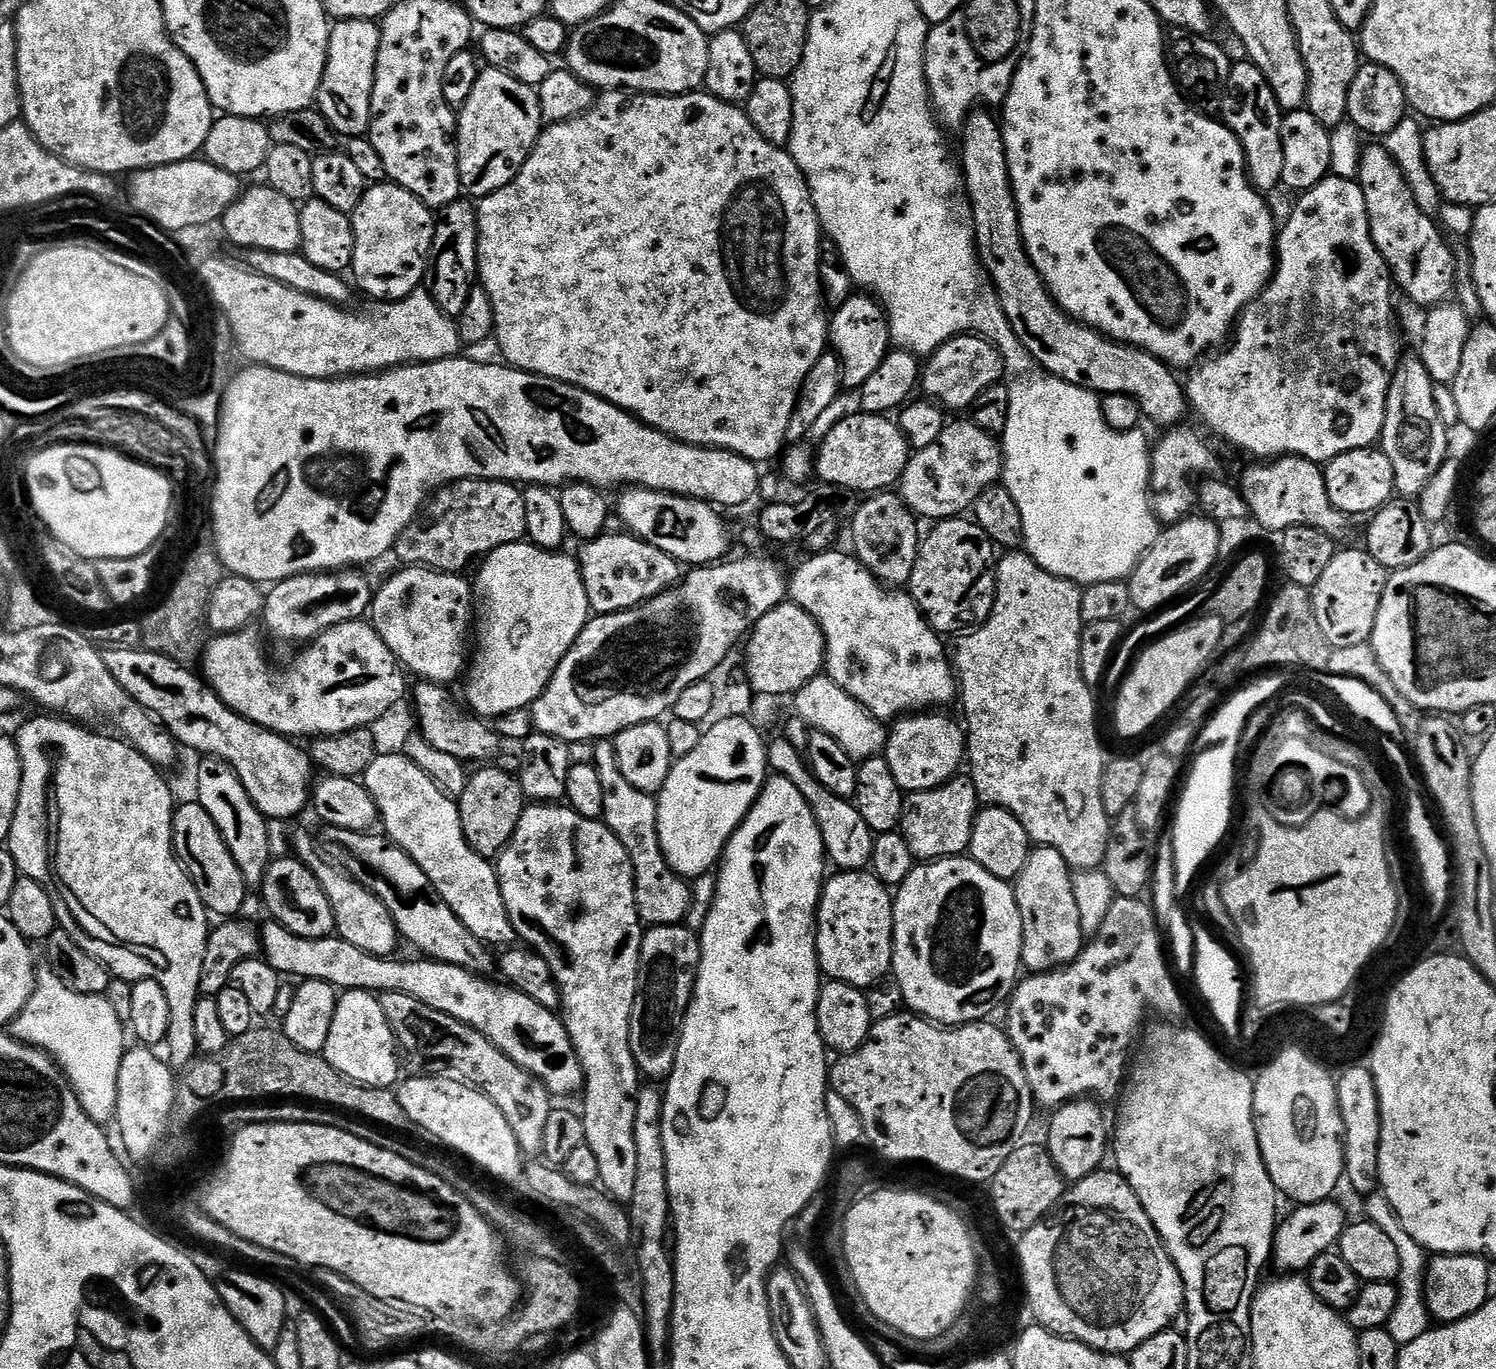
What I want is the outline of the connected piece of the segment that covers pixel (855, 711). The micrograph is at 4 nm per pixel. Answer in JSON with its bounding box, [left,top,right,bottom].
[795,674,888,762]

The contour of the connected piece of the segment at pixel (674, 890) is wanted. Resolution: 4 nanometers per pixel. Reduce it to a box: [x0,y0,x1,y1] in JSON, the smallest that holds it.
[594,739,692,926]

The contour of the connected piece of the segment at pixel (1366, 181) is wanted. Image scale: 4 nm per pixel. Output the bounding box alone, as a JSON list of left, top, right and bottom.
[1358,147,1456,310]

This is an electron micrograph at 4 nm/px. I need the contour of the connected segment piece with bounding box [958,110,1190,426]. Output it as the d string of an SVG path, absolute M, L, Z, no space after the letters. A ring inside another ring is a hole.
M973 110L964 121L960 136L960 156L958 152L958 164L962 169L962 188L966 193L966 199L972 205L972 222L976 225L976 251L980 257L980 263L984 265L988 278L996 288L1002 310L1022 346L1035 358L1037 364L1058 377L1062 382L1070 382L1074 386L1082 386L1086 390L1095 392L1101 397L1110 394L1126 394L1138 402L1141 413L1148 416L1156 424L1163 426L1176 426L1185 415L1189 415L1188 398L1185 385L1175 371L1154 354L1142 350L1133 344L1123 344L1103 336L1095 328L1087 328L1085 324L1079 324L1071 316L1066 315L1056 305L1055 298L1044 287L1044 280L1038 274L1038 270L1030 262L1028 251L1024 249L1024 239L1020 229L1020 219L1016 209L1016 200L1012 196L1012 179L1008 173L1006 162L1006 142L1004 141L1004 129L1001 121L991 116L988 110Z

